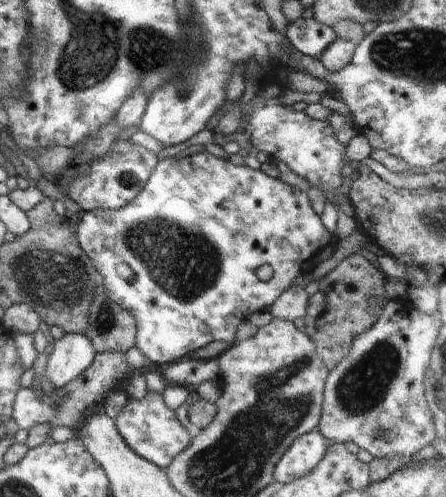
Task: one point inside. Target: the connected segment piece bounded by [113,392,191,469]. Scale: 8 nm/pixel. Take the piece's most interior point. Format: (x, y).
(149, 427)

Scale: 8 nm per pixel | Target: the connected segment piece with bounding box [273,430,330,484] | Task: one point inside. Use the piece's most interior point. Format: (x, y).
(304, 453)

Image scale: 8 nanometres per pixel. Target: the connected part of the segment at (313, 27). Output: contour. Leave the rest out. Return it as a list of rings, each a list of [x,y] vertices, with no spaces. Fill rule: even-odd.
[[[304,17],[288,22],[285,36],[296,50],[317,59],[337,39],[332,27],[323,25],[314,18]]]

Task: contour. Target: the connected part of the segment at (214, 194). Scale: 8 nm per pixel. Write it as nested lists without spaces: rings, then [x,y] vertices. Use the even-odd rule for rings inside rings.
[[[206,150],[182,158],[174,155],[160,159],[146,186],[134,197],[134,200],[119,209],[92,209],[83,212],[80,218],[75,220],[76,238],[99,272],[102,290],[110,300],[132,315],[137,326],[135,346],[145,354],[146,358],[161,366],[191,357],[195,350],[210,344],[213,340],[224,340],[229,346],[237,342],[235,334],[241,322],[255,312],[270,311],[276,299],[296,279],[303,274],[310,274],[320,262],[332,256],[336,248],[334,234],[323,227],[320,217],[314,213],[307,192],[300,191],[280,181],[279,178],[270,177],[261,170],[252,169],[248,165],[236,165],[230,159],[216,157]],[[262,264],[269,264],[273,268],[273,275],[269,281],[262,281],[256,275],[256,269]]]

